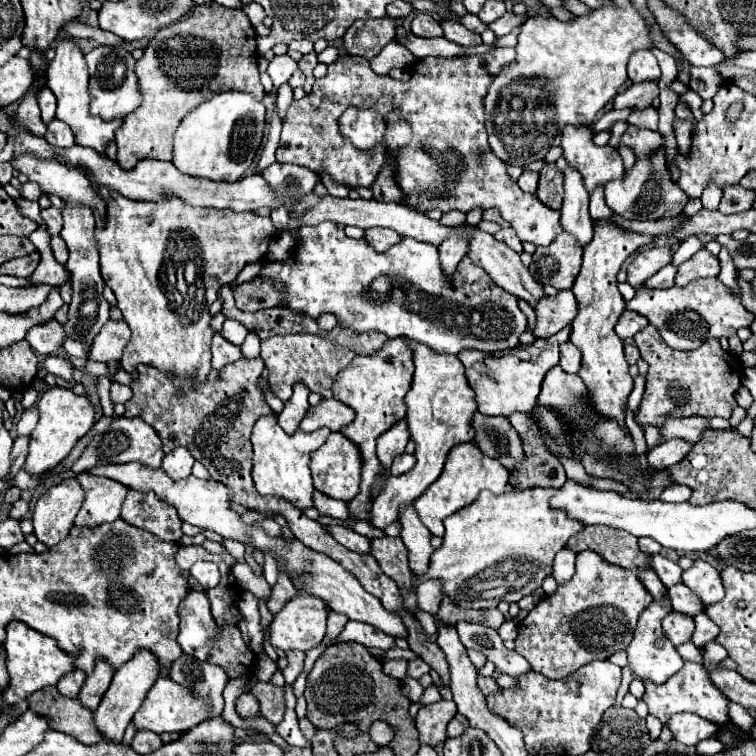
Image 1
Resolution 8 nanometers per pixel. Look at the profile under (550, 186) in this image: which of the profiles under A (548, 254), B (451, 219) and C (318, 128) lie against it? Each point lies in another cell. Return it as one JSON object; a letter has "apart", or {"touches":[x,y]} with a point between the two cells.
{"A":"apart","B":"apart","C":{"touches":[545,204]}}

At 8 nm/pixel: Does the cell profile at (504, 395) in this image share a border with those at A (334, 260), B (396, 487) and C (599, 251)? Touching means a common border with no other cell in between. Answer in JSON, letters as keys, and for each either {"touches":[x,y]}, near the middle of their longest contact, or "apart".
{"A":{"touches":[487,352]},"B":{"touches":[468,381]},"C":{"touches":[570,332]}}

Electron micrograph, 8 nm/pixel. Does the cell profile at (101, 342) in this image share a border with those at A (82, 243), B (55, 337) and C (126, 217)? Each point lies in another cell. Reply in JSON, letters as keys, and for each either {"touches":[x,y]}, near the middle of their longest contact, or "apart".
{"A":{"touches":[94,338]},"B":"apart","C":{"touches":[129,338]}}

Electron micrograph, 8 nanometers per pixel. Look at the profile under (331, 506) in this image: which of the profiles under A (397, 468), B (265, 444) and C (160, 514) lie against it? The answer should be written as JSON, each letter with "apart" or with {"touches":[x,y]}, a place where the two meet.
{"A":"apart","B":{"touches":[313,499]},"C":"apart"}

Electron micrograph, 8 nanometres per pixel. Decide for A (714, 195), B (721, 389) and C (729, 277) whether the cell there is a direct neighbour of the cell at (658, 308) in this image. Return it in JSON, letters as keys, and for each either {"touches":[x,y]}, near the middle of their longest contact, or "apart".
{"A":"apart","B":{"touches":[675,348]},"C":{"touches":[727,287]}}

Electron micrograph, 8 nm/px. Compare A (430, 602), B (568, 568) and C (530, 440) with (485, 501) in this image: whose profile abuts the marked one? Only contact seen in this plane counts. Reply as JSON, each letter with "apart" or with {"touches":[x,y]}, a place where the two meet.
{"A":{"touches":[434,582]},"B":{"touches":[554,557]},"C":{"touches":[537,486]}}

